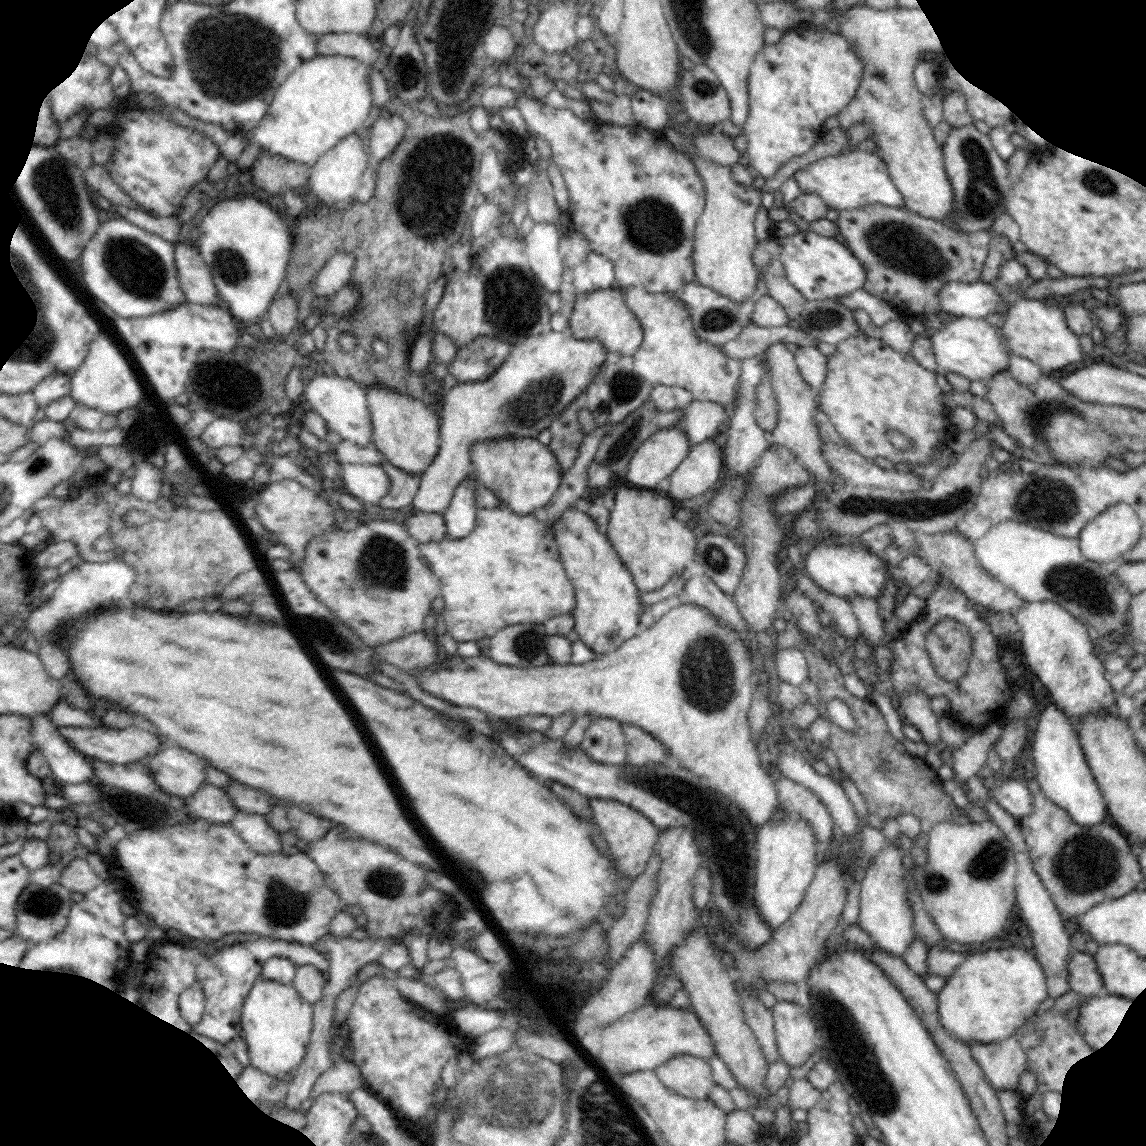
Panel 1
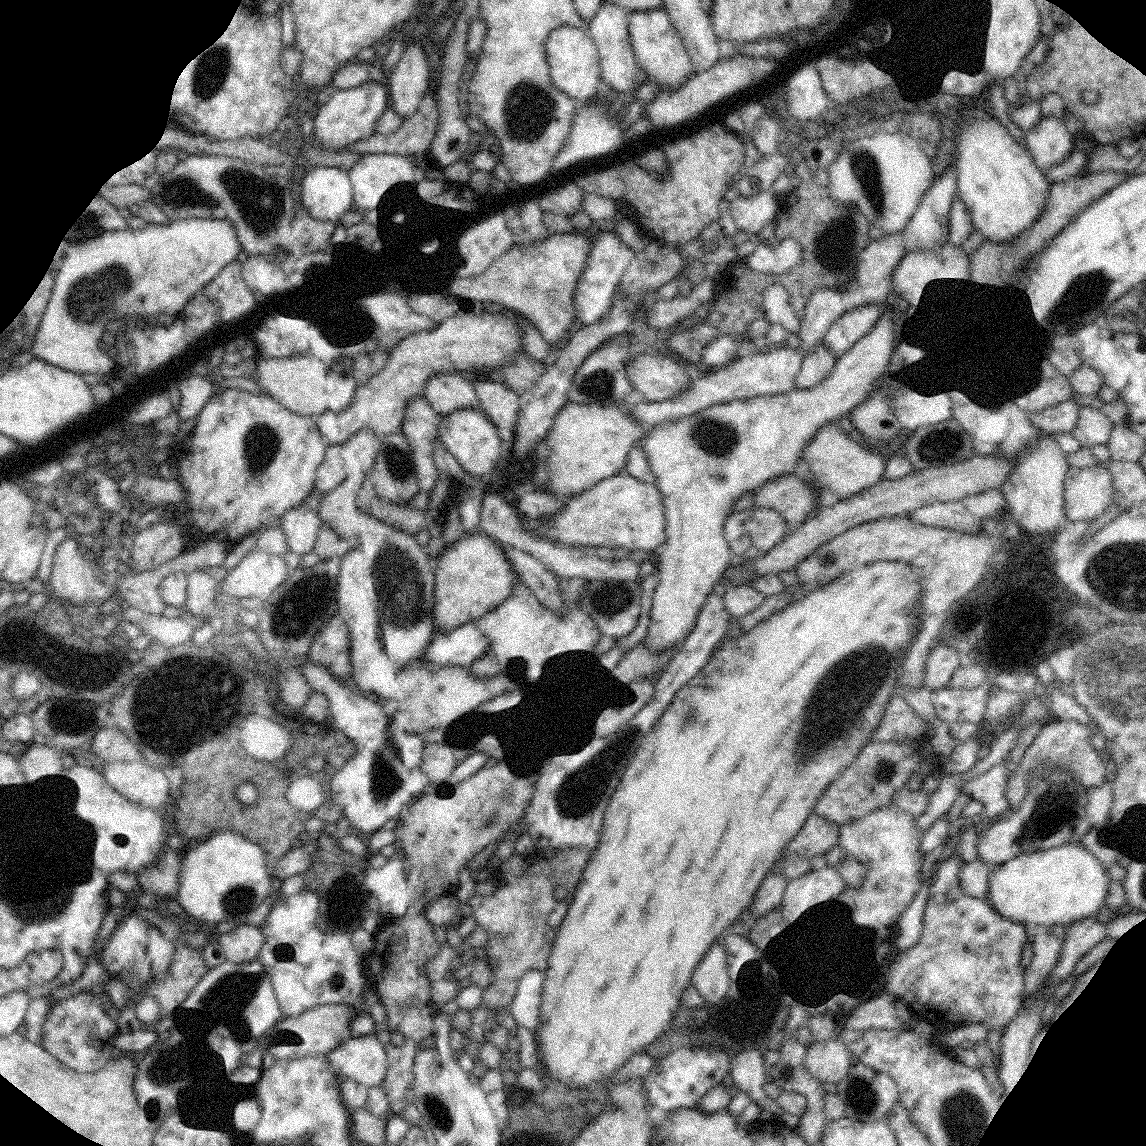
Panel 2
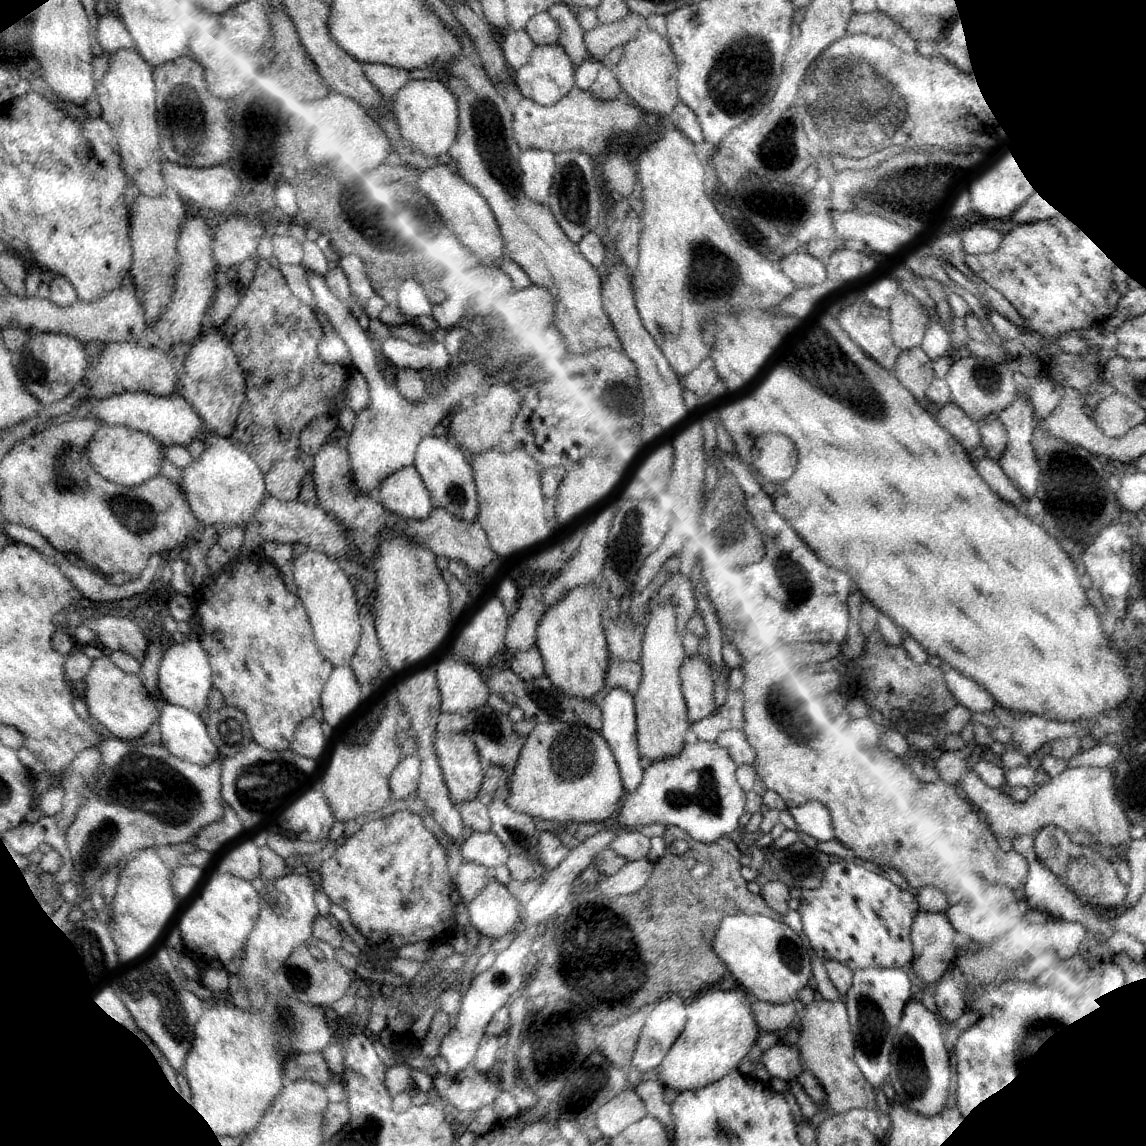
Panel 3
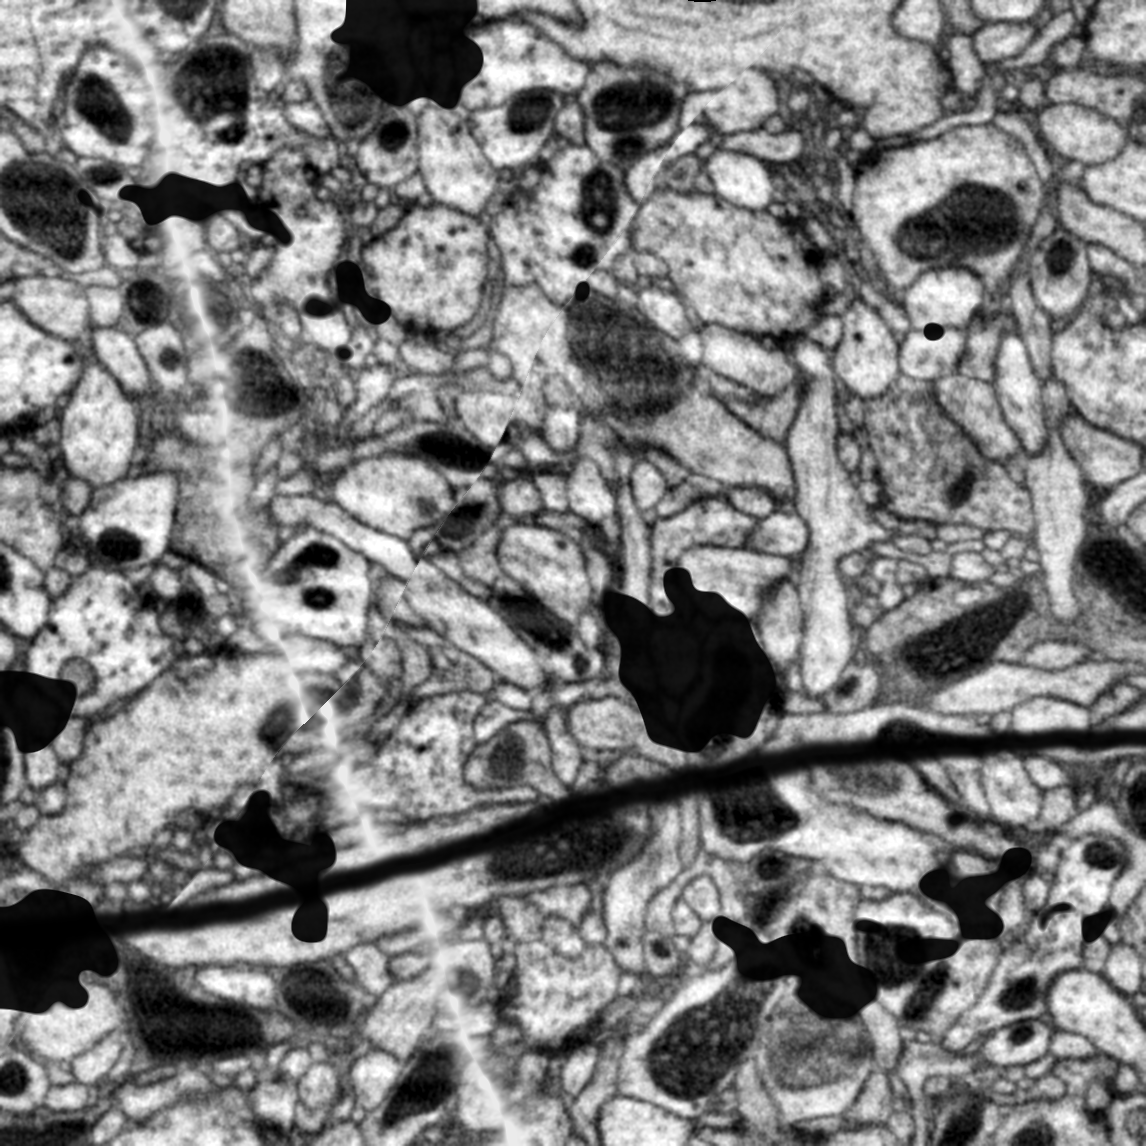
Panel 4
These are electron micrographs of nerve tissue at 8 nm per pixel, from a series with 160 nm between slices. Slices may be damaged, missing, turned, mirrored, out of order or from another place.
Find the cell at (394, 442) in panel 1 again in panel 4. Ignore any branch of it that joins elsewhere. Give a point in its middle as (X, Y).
(460, 618)

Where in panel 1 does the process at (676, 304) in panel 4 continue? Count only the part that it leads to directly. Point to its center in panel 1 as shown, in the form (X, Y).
(811, 362)

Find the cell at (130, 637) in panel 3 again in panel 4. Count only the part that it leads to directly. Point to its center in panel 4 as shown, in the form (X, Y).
(766, 148)

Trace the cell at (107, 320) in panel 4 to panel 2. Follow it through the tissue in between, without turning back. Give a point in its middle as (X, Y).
(42, 765)

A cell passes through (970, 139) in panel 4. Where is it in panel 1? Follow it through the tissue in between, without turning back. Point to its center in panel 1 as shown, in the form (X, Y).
(1061, 499)

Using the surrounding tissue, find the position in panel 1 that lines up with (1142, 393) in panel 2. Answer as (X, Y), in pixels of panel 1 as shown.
(792, 1145)

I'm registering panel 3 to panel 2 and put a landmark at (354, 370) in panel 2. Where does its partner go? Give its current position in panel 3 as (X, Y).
(374, 750)

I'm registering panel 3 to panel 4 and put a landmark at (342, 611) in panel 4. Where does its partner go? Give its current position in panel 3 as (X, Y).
(701, 748)

